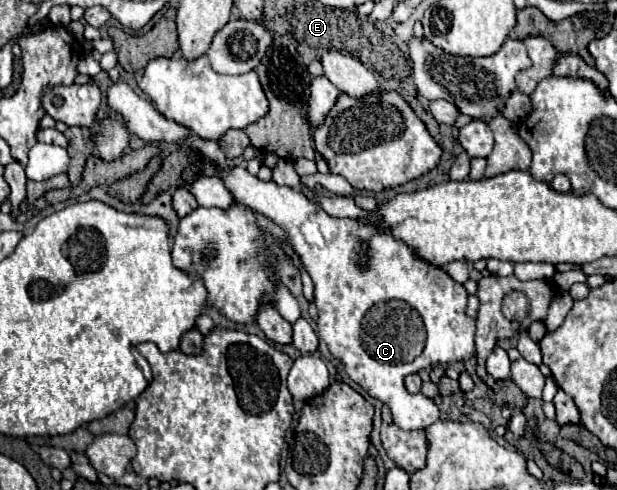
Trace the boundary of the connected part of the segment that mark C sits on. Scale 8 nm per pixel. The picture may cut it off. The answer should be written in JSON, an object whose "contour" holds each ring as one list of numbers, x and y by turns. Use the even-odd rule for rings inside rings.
{"contour":[[218,168,218,174,224,178,228,190,234,194,234,198,236,198,238,204,250,206,252,210,256,210,256,212,268,216,268,218,274,220,282,230,286,230,292,248,296,250,296,254,298,254,300,260,304,262,306,272,310,274,310,278,312,278,312,282,314,282,314,302,316,302,316,306,318,306,318,320,316,320,316,324,318,324,318,334,320,334,320,338,328,344,330,354,332,354,334,358,342,360,346,374,348,374,356,384,360,384,372,398,378,398,380,402,384,402,384,404,392,410,394,424,400,426,402,430,426,430,430,424,434,424,434,422,440,418,438,406,434,404,434,400,430,400,430,398,426,398,426,396,422,396,422,394,410,394,410,392,404,388,404,378,406,378,408,374,416,374,416,372,420,372,422,368,428,368,428,366,448,364,448,362,464,362,464,360,476,356,476,346,474,346,474,332,476,332,476,326,474,326,474,320,466,314,468,292,464,290,464,286,458,284,456,280,452,280,440,266,434,266,434,264,430,264,430,262,426,262,426,260,414,256,402,242,394,240,392,236,380,234,380,232,376,232,374,228,360,224,358,220,350,220,350,218,340,220,340,218,328,216,318,204,310,202,302,192,296,192,296,190,292,190,292,188,288,188,288,186,278,186,278,184,274,184,274,182,262,182,262,180,258,180,256,176,248,174,248,170,244,170,244,168,232,168,230,172,222,172,222,170],[362,240,368,240,368,244,370,244,370,250,368,250,370,262,368,262,368,268,366,268,366,270,362,270,362,268,356,264,356,256,358,256,358,248,360,248,360,242,362,242]]}

